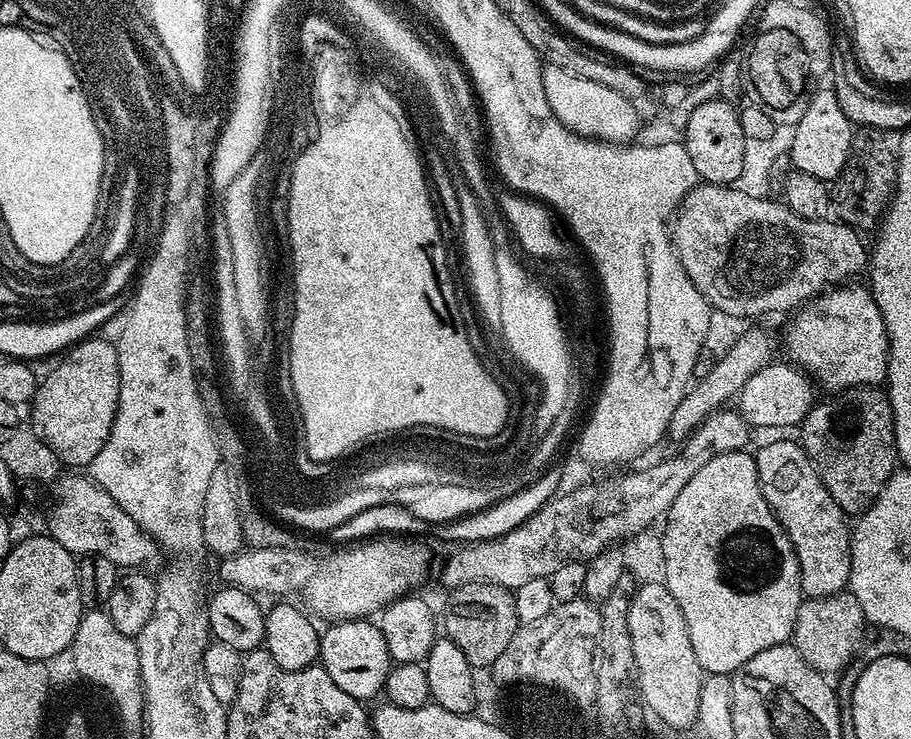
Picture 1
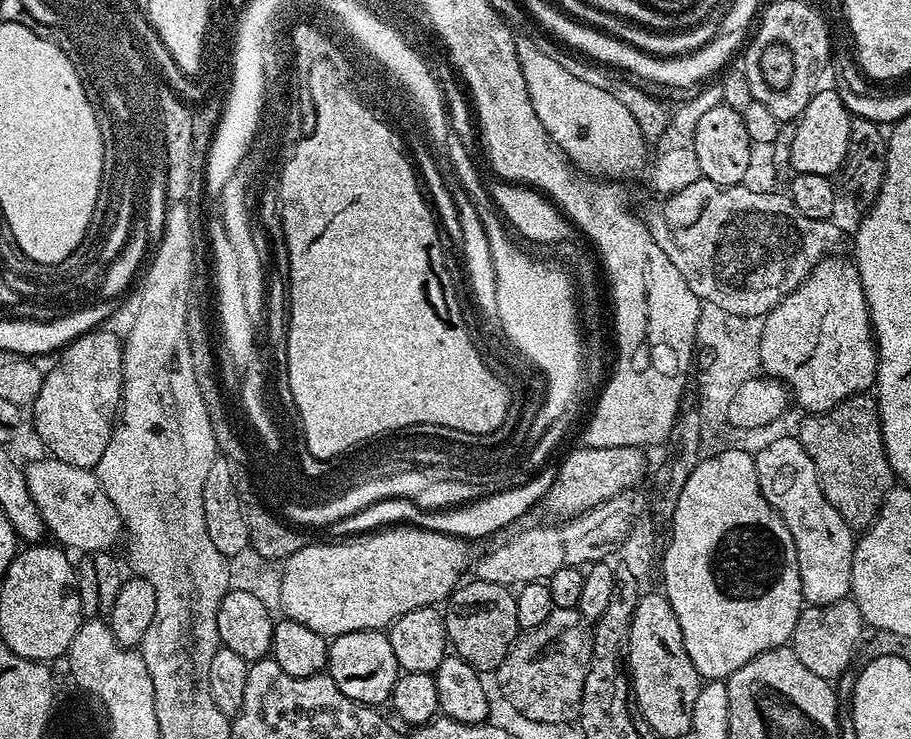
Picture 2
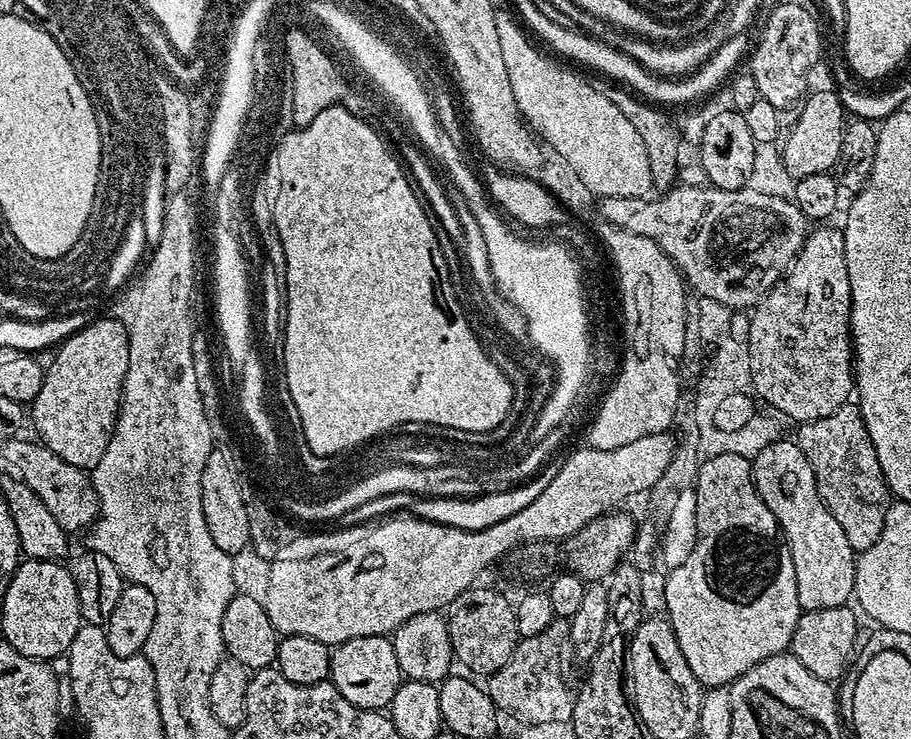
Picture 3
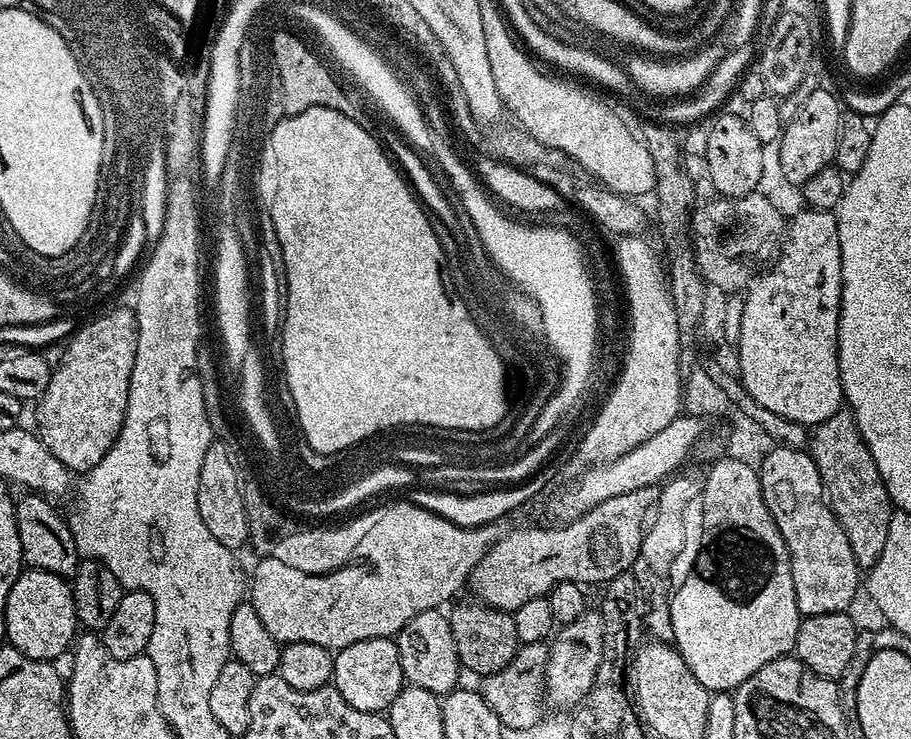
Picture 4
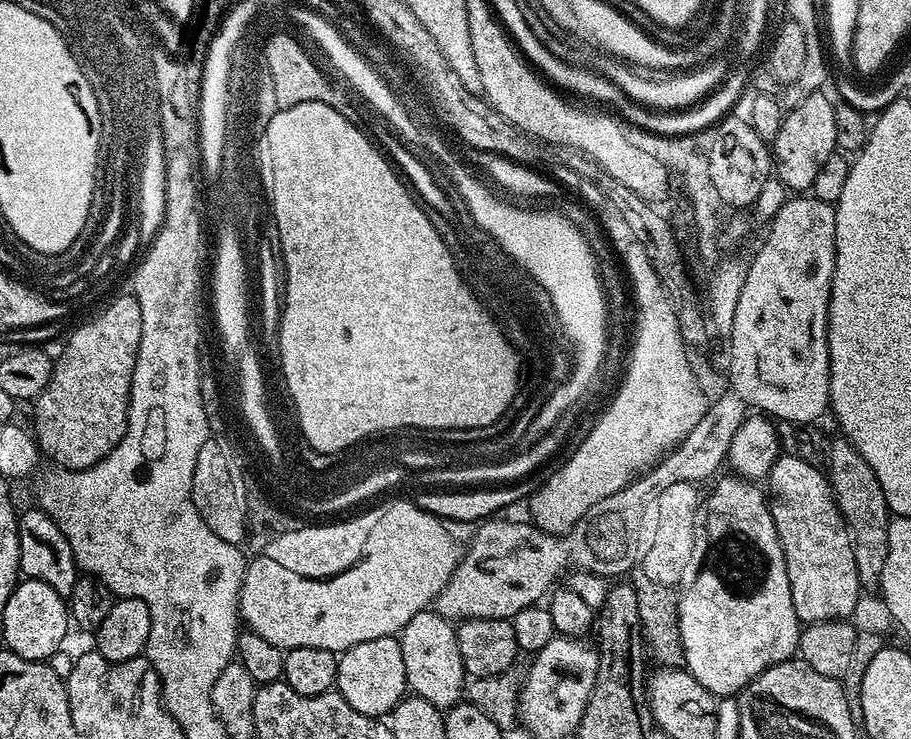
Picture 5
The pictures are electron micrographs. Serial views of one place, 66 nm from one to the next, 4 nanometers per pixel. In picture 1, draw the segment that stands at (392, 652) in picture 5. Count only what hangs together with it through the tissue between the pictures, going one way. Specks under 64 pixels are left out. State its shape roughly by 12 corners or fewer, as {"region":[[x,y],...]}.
{"region":[[329,623],[319,663],[361,702],[394,666],[379,623]]}

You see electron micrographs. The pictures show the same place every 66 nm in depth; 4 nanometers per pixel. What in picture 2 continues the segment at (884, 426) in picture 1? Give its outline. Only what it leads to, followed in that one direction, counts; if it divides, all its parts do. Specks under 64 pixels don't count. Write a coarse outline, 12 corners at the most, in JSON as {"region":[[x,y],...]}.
{"region":[[875,403],[807,415],[797,440],[849,528],[894,484]]}

